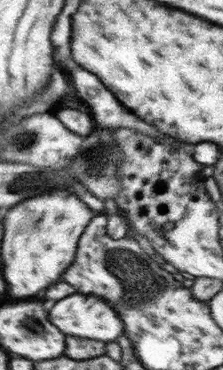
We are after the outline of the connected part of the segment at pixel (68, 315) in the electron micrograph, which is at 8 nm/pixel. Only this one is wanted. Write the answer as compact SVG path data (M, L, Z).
M78 293L58 301L50 311L50 321L66 335L98 341L116 341L126 331L126 323L108 301Z

